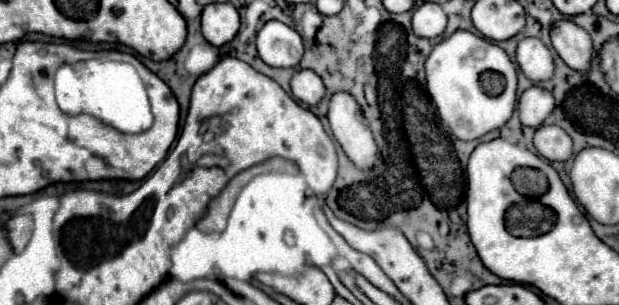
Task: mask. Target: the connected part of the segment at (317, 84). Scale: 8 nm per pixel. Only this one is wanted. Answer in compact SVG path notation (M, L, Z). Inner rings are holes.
M299 70L291 78L291 92L299 102L307 106L317 106L325 96L325 86L313 70Z

